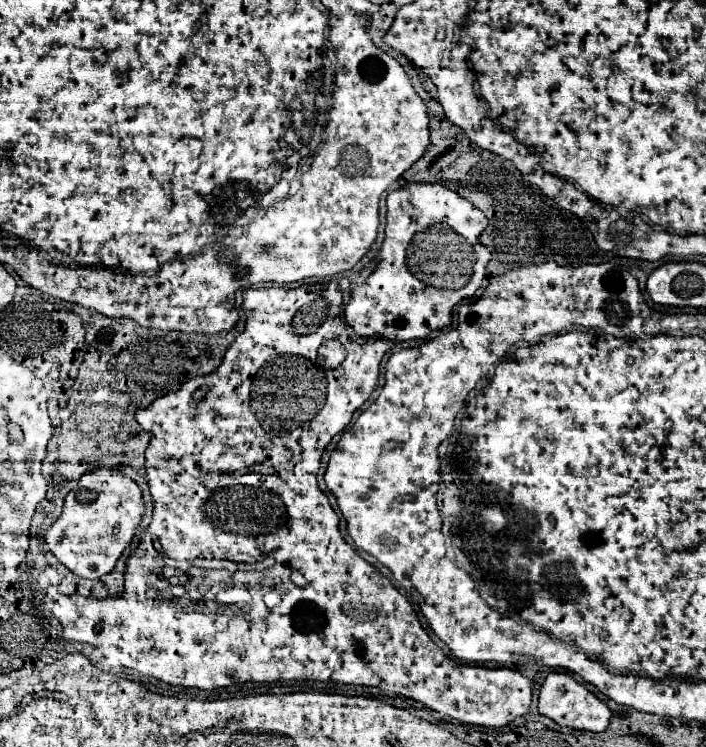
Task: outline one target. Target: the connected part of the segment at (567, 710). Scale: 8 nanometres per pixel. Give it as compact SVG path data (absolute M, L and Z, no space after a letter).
M549 673L547 679L543 681L539 689L539 713L553 719L555 723L571 729L581 729L581 731L605 731L609 727L611 711L609 707L597 699L589 689L585 689L581 683L577 683L571 675L567 673Z

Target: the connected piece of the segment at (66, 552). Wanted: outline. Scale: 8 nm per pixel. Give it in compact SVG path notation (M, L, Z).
M97 469L85 473L79 483L67 493L63 513L45 531L49 551L75 575L85 579L99 579L109 573L125 547L131 543L135 529L143 517L141 489L135 481L119 471Z

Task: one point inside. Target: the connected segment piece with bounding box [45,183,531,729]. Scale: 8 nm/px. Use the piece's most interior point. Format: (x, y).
(232, 464)

